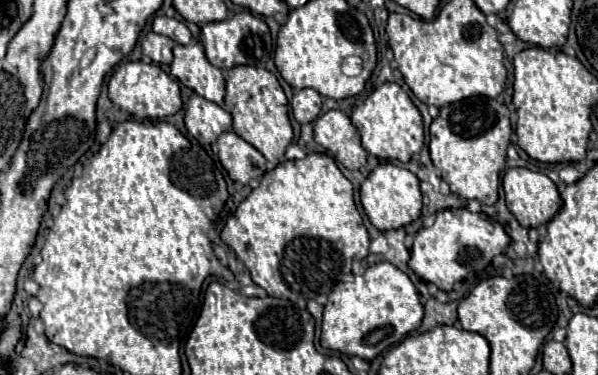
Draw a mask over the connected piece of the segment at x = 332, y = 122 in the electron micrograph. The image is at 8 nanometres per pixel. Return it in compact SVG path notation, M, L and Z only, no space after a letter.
M327 111L315 121L315 141L347 169L361 169L367 163L359 133L343 111Z

